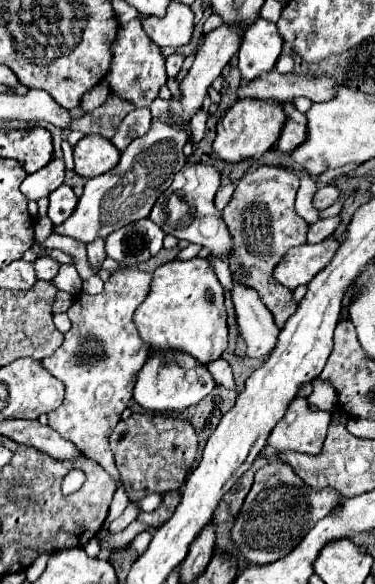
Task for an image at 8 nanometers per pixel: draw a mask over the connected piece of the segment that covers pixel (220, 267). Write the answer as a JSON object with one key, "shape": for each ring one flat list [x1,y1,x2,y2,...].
{"shape":[[209,256,209,260,211,260,211,264,213,264,215,272,217,272,217,278,221,280,221,286,231,294,233,288,231,288,231,272,229,272,229,266,225,262,221,262,219,258,215,258,215,256]]}

